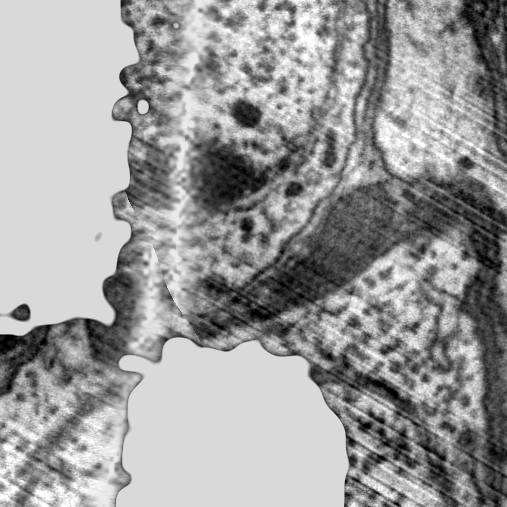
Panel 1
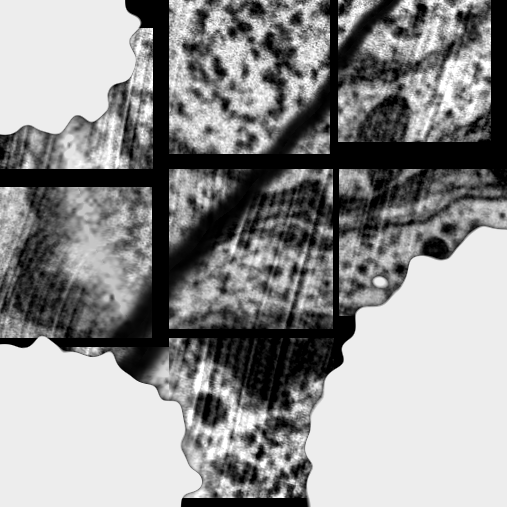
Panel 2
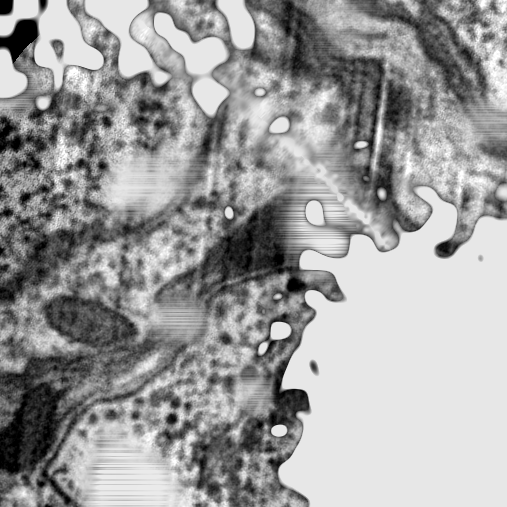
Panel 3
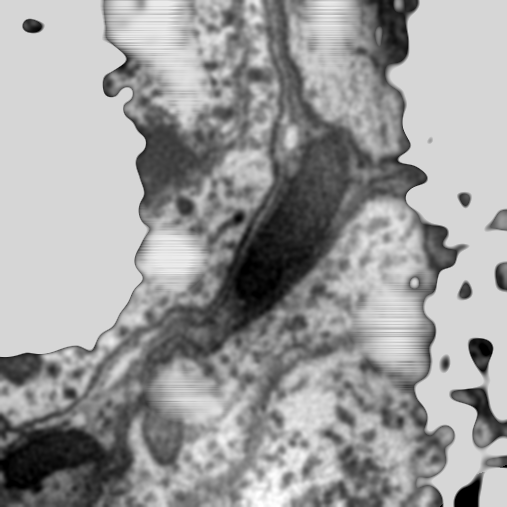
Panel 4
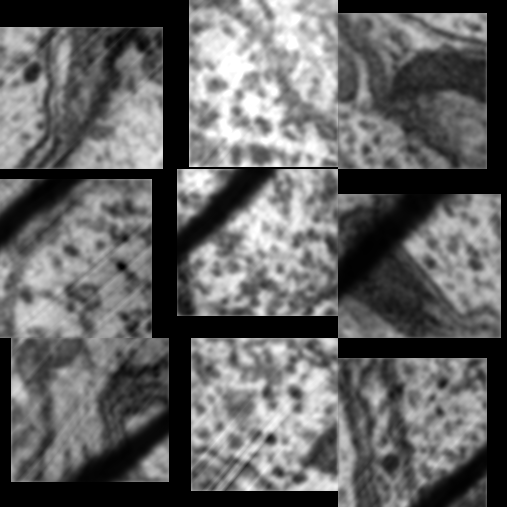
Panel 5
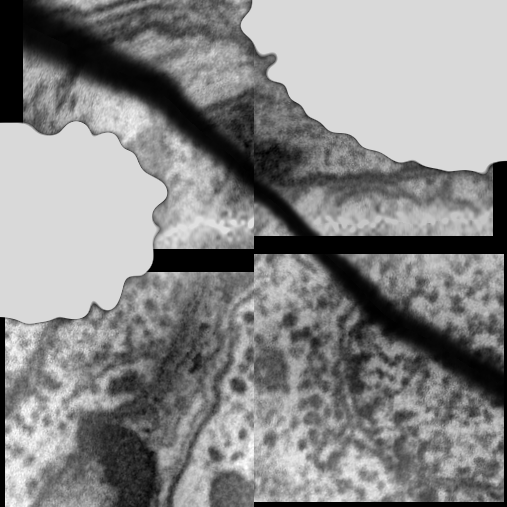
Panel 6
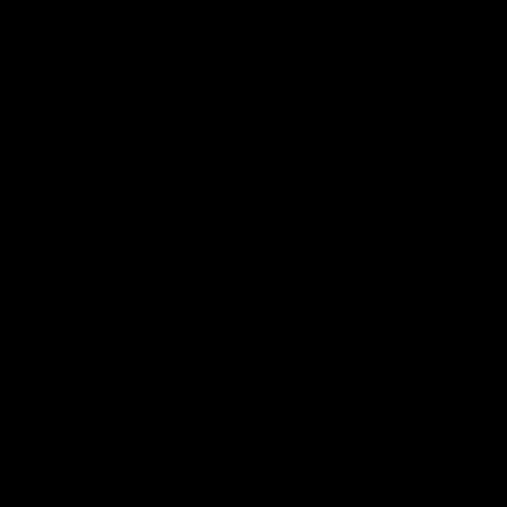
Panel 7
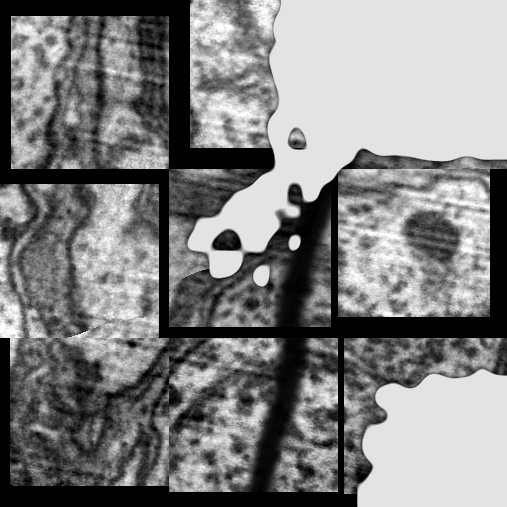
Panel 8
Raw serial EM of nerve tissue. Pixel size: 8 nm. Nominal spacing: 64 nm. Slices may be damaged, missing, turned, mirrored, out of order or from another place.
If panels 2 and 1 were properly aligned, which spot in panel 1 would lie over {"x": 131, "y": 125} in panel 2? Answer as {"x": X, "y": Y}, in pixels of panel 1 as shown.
{"x": 417, "y": 447}

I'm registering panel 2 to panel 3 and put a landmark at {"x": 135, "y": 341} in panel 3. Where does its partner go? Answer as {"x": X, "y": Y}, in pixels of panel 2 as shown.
{"x": 383, "y": 181}

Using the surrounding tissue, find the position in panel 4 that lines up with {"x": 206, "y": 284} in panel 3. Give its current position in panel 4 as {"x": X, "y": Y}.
{"x": 220, "y": 305}

